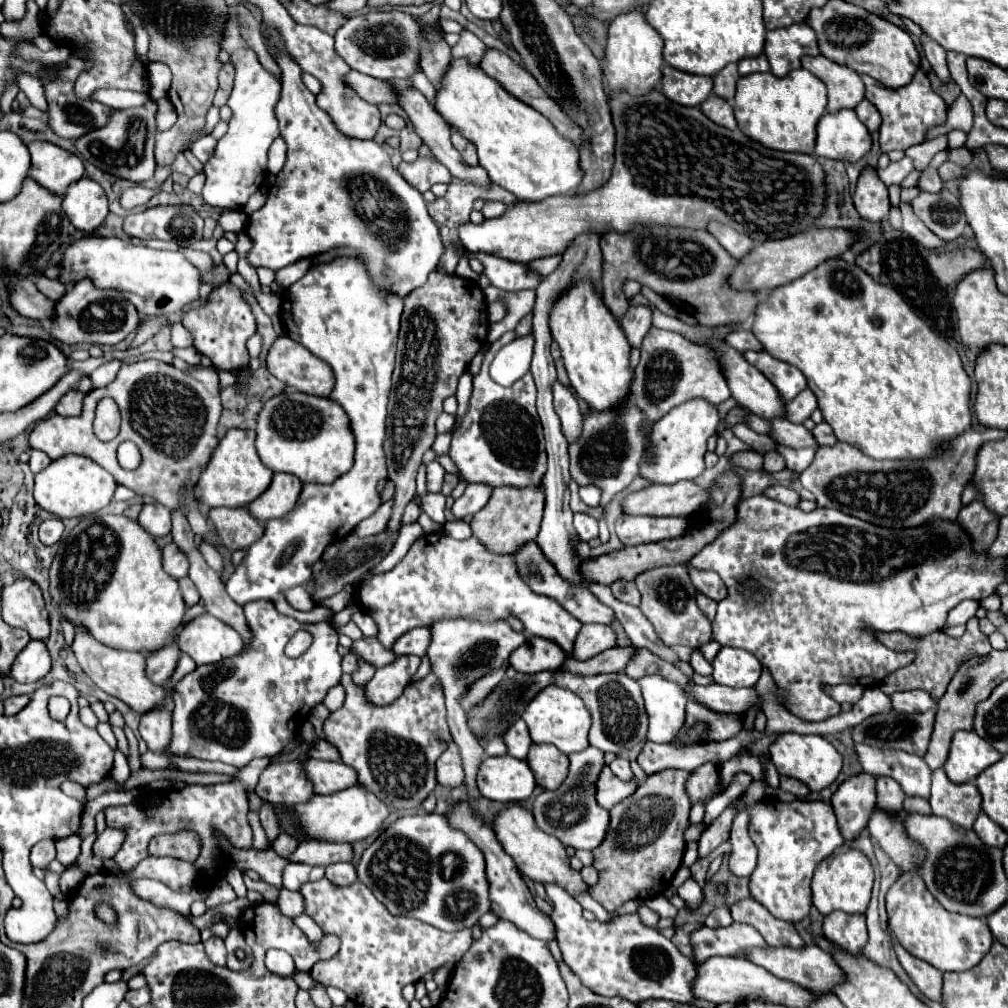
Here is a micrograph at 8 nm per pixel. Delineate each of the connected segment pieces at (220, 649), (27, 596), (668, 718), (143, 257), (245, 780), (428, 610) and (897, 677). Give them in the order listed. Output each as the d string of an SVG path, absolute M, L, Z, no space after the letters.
M204 613L182 627L180 635L180 651L190 655L196 665L218 663L228 657L234 657L242 651L240 635L226 625L224 621Z
M16 579L4 587L2 617L8 625L24 629L32 639L48 639L50 621L38 583L30 579Z
M648 675L638 679L650 717L648 741L672 743L680 725L684 723L686 697L678 683L666 681L660 675Z
M84 237L68 245L62 255L58 281L74 285L82 279L90 279L96 289L120 291L142 315L180 311L184 305L198 301L200 289L198 269L180 251L158 251L116 237Z
M258 757L240 773L236 775L236 781L222 783L222 785L188 785L184 789L168 789L168 791L152 791L140 803L132 805L118 805L118 807L106 807L104 809L105 822L107 827L112 829L124 829L124 851L118 851L114 855L116 865L122 871L132 871L142 859L148 857L148 843L152 837L160 833L176 833L176 829L190 829L196 831L202 839L202 853L194 861L194 869L200 875L202 883L216 883L216 879L210 876L210 869L214 865L214 857L217 852L222 853L216 835L224 835L230 845L238 849L252 849L252 829L246 819L248 811L248 799L246 789L254 787L258 783L260 773L270 765L270 757Z
M446 533L422 535L420 539L416 539L414 545L410 547L410 551L406 553L406 557L398 563L398 567L394 567L388 573L374 575L370 581L366 581L362 585L360 605L378 623L378 629L380 629L378 641L386 649L392 649L394 641L400 635L404 635L406 631L410 631L414 627L428 627L434 621L440 621L440 619L432 619L432 617L442 617L442 619L462 617L462 619L476 619L476 621L488 623L488 621L508 619L512 615L512 617L518 617L524 623L524 633L526 635L538 635L538 637L550 639L550 641L558 643L566 651L566 655L572 653L574 639L576 639L576 635L582 627L582 623L576 621L558 601L554 601L550 597L544 597L544 595L536 595L522 581L522 577L516 571L514 555L492 553L476 537L458 541L458 539L448 537Z
M972 617L966 625L966 633L960 637L960 639L954 639L950 635L946 635L944 631L936 631L924 639L914 639L914 637L908 637L904 633L884 633L880 635L880 641L884 645L890 645L892 649L900 651L916 651L916 659L902 667L902 669L896 669L894 673L890 673L882 683L880 683L880 689L886 693L886 695L892 695L892 693L898 693L898 691L910 691L910 689L924 689L928 693L932 693L932 697L940 699L950 683L950 679L954 677L954 673L958 671L958 667L972 659L972 651L970 647L990 647L990 641L988 637L978 629L978 617Z

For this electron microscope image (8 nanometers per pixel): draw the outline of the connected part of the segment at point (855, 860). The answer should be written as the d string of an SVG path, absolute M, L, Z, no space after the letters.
M840 845L832 855L820 861L820 865L816 867L816 873L812 879L812 903L822 915L828 915L832 911L864 913L870 901L872 883L874 883L874 871L868 857L858 849Z

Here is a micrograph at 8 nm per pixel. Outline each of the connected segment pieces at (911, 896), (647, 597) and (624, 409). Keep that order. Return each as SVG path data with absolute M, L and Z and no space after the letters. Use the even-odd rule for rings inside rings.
M906 871L890 887L886 895L888 929L898 943L914 957L934 965L940 971L964 971L972 969L992 947L992 933L986 921L978 917L948 913L926 889L922 877L916 871Z
M672 565L672 567L656 567L656 569L648 569L648 571L644 571L644 573L640 573L636 579L636 585L638 585L638 591L642 593L642 605L640 605L640 609L642 609L642 613L646 615L646 619L654 625L654 629L656 629L656 633L658 633L658 637L666 643L666 645L688 645L688 647L694 647L694 649L698 649L698 647L702 647L704 643L708 643L708 641L712 641L712 621L708 619L708 617L704 617L704 613L700 611L700 607L696 605L696 587L692 585L692 581L690 581L690 577L688 577L688 569L684 567L684 565ZM666 585L674 585L674 591L670 591L670 593L666 593L666 591L662 591L662 589L666 589ZM662 595L672 595L670 599L662 599Z
M652 327L642 341L640 353L642 357L634 369L628 397L606 411L590 409L582 419L582 435L568 445L570 477L580 487L596 485L602 491L602 507L606 507L612 497L624 491L638 475L648 427L652 427L670 409L690 399L700 397L712 405L720 405L730 397L730 389L716 355L708 347L684 339L680 333Z

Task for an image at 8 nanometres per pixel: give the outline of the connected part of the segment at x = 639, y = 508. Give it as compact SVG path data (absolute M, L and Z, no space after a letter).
M692 481L678 485L648 485L622 501L626 515L652 515L652 517L688 517L696 513L710 495L706 489Z

